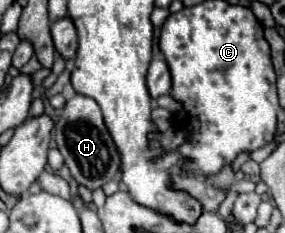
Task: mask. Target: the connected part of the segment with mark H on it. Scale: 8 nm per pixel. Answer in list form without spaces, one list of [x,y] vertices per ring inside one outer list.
[[[74,95],[66,107],[64,113],[60,115],[56,123],[56,147],[60,149],[72,177],[80,183],[86,185],[90,191],[102,187],[110,179],[114,179],[120,171],[120,155],[114,147],[114,141],[102,121],[102,111],[98,103],[86,95]]]

